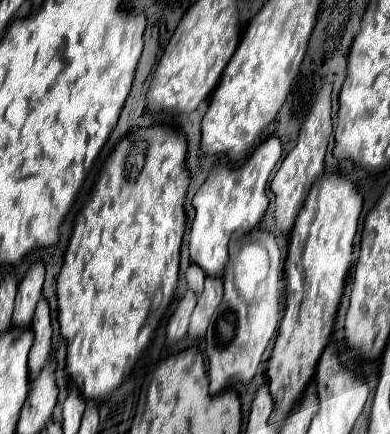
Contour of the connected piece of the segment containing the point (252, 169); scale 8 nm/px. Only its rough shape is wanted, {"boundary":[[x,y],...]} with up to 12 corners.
{"boundary":[[263,141],[237,171],[215,165],[195,193],[191,261],[221,277],[227,243],[269,207],[281,141]]}

